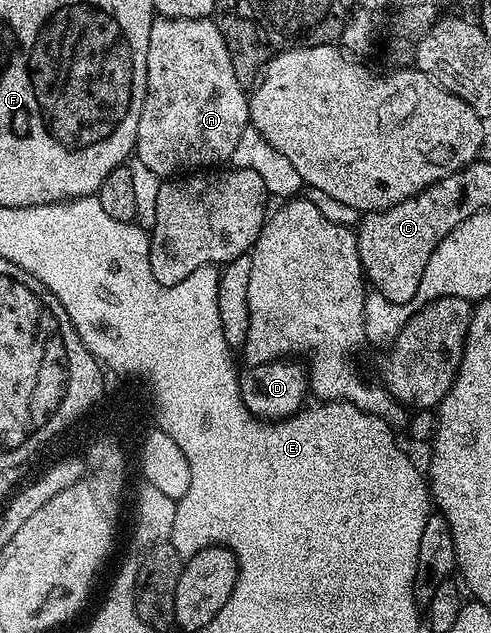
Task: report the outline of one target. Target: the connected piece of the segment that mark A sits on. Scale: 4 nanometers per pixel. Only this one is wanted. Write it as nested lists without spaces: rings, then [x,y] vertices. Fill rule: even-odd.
[[[168,16],[156,18],[154,22],[152,22],[151,29],[149,30],[147,93],[143,99],[141,118],[137,122],[137,134],[139,137],[135,139],[134,155],[141,162],[145,162],[145,166],[149,166],[149,170],[153,170],[153,174],[157,174],[160,178],[175,178],[180,174],[191,174],[196,170],[211,170],[216,166],[226,165],[231,159],[233,150],[237,150],[237,142],[241,142],[244,132],[248,131],[249,128],[248,99],[249,96],[245,91],[244,85],[239,84],[237,82],[237,74],[233,74],[233,62],[229,54],[229,46],[225,42],[221,30],[216,26],[214,19],[169,18]]]

